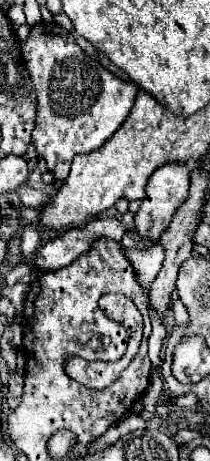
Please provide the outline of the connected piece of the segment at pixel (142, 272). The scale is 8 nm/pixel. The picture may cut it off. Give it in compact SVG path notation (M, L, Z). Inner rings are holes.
M156 243L148 249L126 249L124 247L124 253L128 255L128 259L132 263L132 269L136 271L136 279L144 287L144 293L148 293L150 283L156 279L156 275L160 271L160 265L164 261L162 245Z

